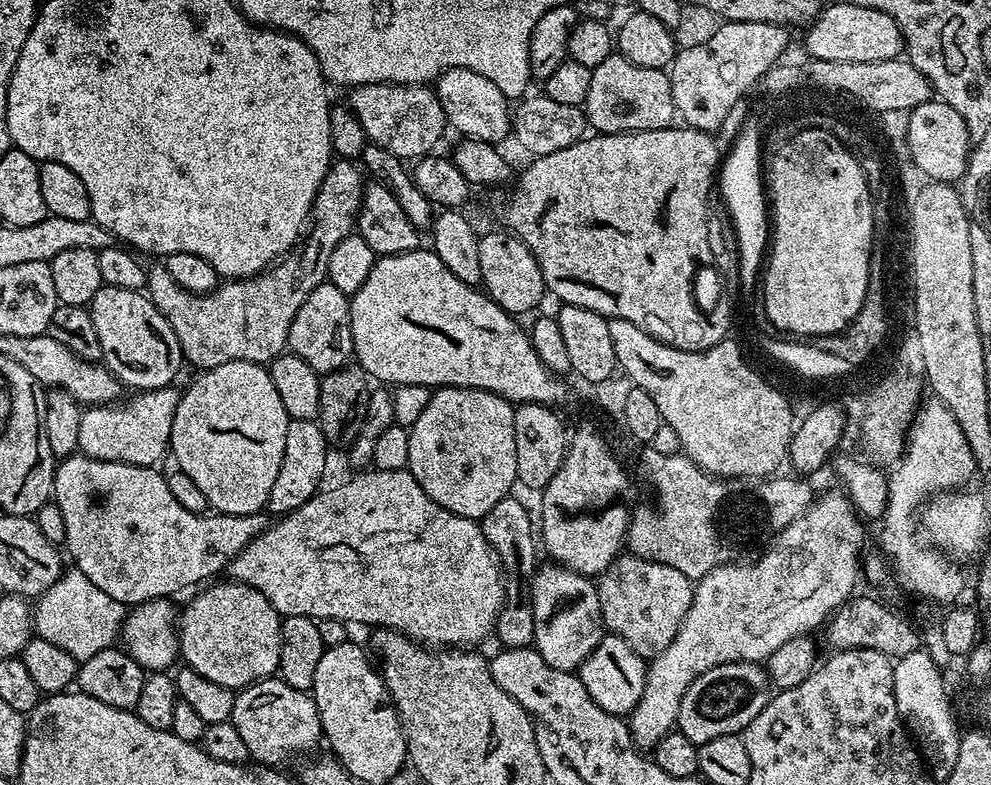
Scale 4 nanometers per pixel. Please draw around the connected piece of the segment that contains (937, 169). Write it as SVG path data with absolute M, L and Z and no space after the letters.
M933 98L907 113L908 154L913 165L917 164L932 182L955 185L963 180L968 169L968 157L974 142L968 137L966 122L954 106Z

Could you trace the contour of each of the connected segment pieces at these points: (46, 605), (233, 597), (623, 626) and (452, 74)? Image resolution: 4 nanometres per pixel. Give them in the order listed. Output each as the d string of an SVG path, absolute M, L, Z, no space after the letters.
M69 570L58 578L58 582L54 582L54 586L50 586L50 590L46 590L35 601L34 632L39 639L52 642L59 649L66 650L66 654L70 654L77 662L83 662L86 658L94 658L94 654L111 648L117 643L120 630L124 626L125 615L125 605L110 598L110 594L104 593L103 590L98 590L98 586L94 586L94 582L86 578L86 574Z
M220 582L209 583L200 590L205 592L197 591L197 596L179 613L178 631L183 663L202 674L202 678L210 678L210 682L218 682L218 686L233 690L247 688L250 684L257 684L259 680L269 679L280 666L280 613L274 610L274 606L270 606L270 602L261 592L250 586L235 582L216 583Z
M631 554L617 556L609 568L600 573L595 585L598 590L598 602L602 602L605 629L611 635L622 638L626 642L626 646L630 646L630 650L634 650L645 658L662 654L662 650L666 650L666 646L670 646L670 642L674 642L674 638L690 610L694 591L693 581L689 580L686 574L682 574L682 570L674 570L674 566L666 566L653 560L643 560L641 556Z
M450 67L437 77L434 91L442 102L447 125L451 129L454 127L460 132L459 135L495 145L511 135L512 110L509 97L502 94L502 90L482 74L466 67Z

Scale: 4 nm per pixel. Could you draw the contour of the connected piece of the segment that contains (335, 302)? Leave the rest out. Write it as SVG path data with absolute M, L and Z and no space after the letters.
M322 283L314 286L306 294L294 322L290 322L288 348L291 355L302 358L318 374L333 372L339 368L349 367L353 359L352 335L350 334L350 297L342 294L338 286Z

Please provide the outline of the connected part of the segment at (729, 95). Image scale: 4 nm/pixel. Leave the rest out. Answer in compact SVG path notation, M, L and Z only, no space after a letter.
M729 20L719 25L705 40L692 44L689 48L681 47L667 69L670 78L670 90L674 94L674 106L679 119L687 127L697 128L703 132L719 133L724 119L732 112L732 107L751 90L759 85L768 71L781 59L780 55L788 48L789 29L782 24L766 22L742 22Z

